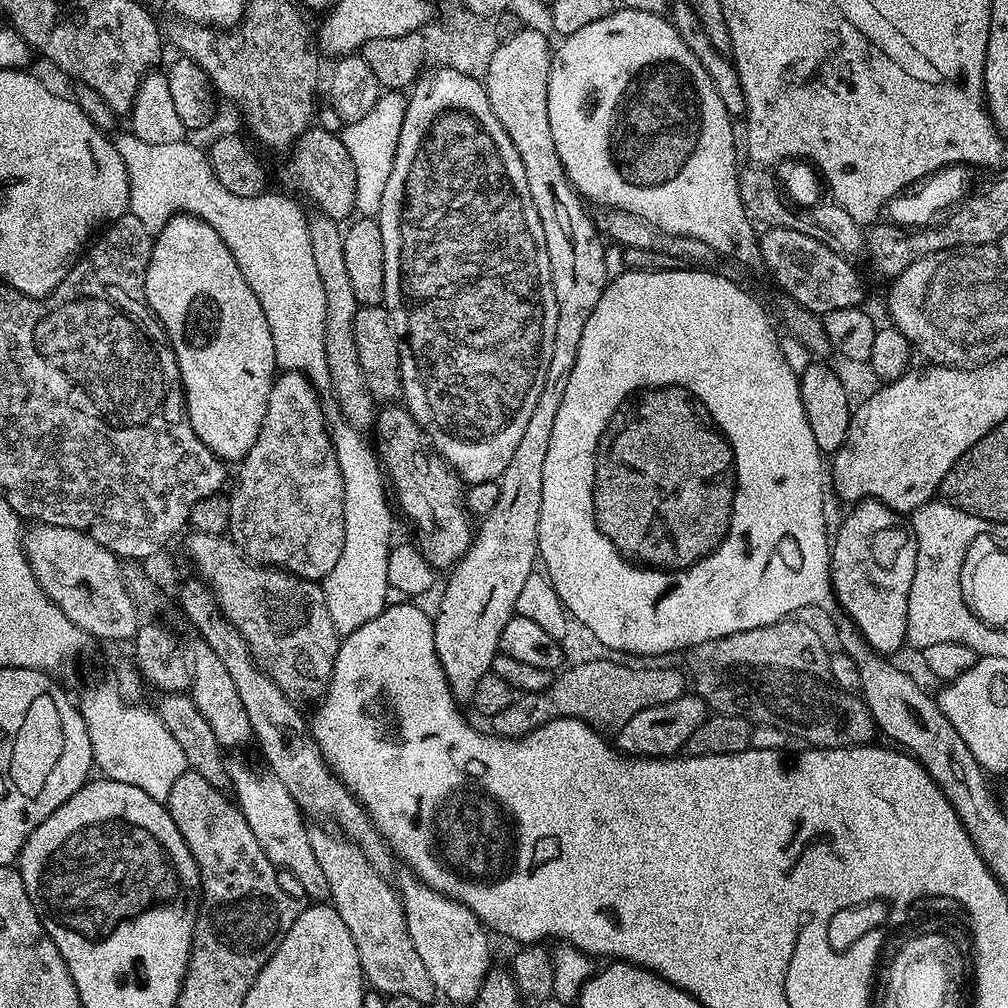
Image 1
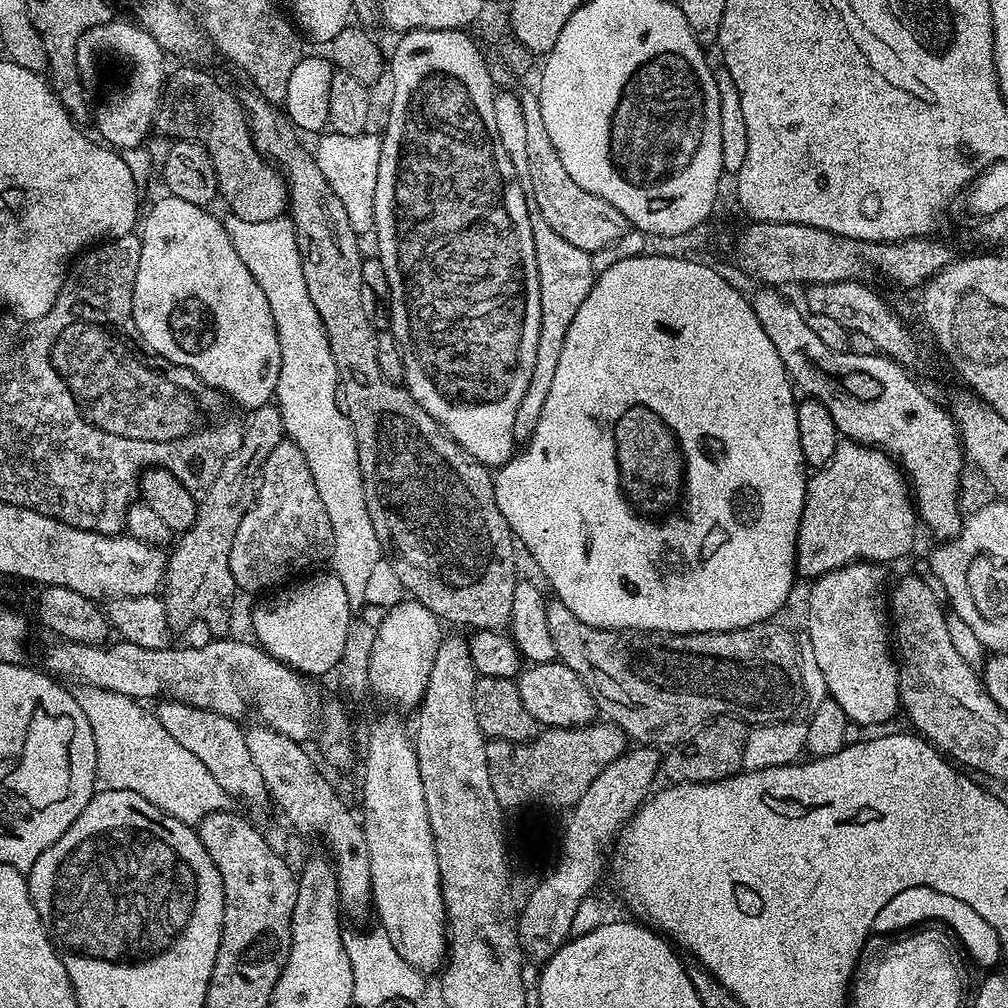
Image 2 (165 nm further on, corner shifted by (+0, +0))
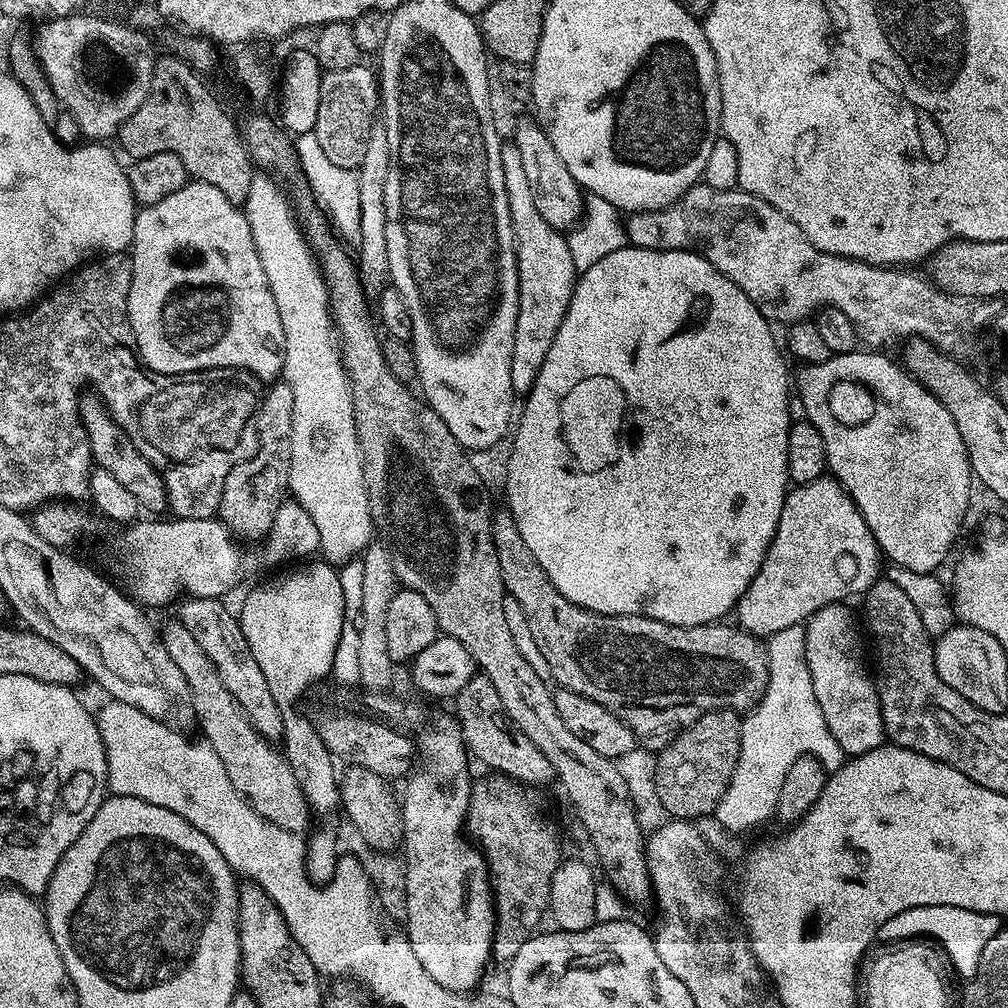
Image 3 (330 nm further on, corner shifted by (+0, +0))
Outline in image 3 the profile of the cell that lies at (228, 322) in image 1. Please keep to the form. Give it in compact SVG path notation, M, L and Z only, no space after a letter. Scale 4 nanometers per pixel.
M196 180L184 184L180 190L174 190L174 194L158 202L141 207L136 213L130 255L132 257L132 281L128 295L128 321L136 336L140 356L144 359L147 368L162 374L203 372L206 368L241 368L254 374L262 382L275 381L283 373L286 334L282 334L282 318L278 314L278 302L274 302L274 294L267 288L266 270L262 270L262 258L258 258L254 236L250 234L250 222L246 218L243 207L230 202L230 198L222 194L222 190L201 180Z

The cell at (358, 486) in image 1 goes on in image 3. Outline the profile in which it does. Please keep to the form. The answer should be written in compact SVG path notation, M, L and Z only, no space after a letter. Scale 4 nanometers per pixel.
M253 175L242 207L250 222L250 234L254 236L258 258L262 258L262 270L266 270L267 288L274 294L274 302L278 302L282 334L286 334L282 380L290 386L290 391L294 394L288 487L296 503L304 507L310 518L314 518L323 555L332 562L347 562L359 557L373 543L374 525L372 515L368 513L368 495L364 489L352 387L348 381L348 371L340 358L340 345L332 326L332 310L328 306L328 288L324 285L324 274L320 271L317 257L308 245L308 240L300 230L285 189L271 175Z

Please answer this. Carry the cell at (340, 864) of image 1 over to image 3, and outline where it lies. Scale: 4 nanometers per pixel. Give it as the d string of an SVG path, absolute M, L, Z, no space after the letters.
M199 598L185 599L185 604L180 608L178 623L186 626L190 634L194 634L198 646L206 650L206 658L214 662L226 690L234 694L234 702L242 706L246 718L270 742L279 741L282 737L282 714L278 710L278 702L274 702L274 694L270 694L270 686L266 686L266 674L254 662L254 654L250 654L250 646L240 629L239 619L228 613L223 599L201 600Z

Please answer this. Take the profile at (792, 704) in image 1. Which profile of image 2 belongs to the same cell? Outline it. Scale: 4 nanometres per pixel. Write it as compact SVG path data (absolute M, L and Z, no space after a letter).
M555 598L549 599L546 606L546 622L550 626L550 638L554 638L554 646L560 663L570 666L582 682L586 682L586 690L594 698L597 709L604 712L611 723L617 724L624 731L629 741L640 746L671 746L679 744L681 740L687 740L697 728L702 727L707 721L718 716L738 716L741 720L752 726L763 726L766 724L778 724L793 719L796 712L796 699L801 699L802 685L800 683L800 661L796 655L797 637L794 638L784 628L779 628L776 622L765 622L763 624L745 624L734 630L725 632L682 632L668 635L662 632L634 632L631 630L609 630L606 628L595 628L578 618L567 608L562 601Z

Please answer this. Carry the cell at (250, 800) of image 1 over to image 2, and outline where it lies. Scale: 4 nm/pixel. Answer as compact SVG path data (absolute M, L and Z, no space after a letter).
M169 699L167 703L158 709L162 726L172 738L186 746L186 750L190 750L190 754L194 754L194 758L198 758L198 762L210 770L210 774L214 774L214 782L218 782L218 786L222 786L229 797L241 796L248 804L260 804L269 799L262 770L254 766L254 758L246 746L245 729L237 721L210 710L183 704L180 700Z

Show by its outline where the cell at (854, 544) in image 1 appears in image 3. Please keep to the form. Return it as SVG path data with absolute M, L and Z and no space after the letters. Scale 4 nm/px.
M844 602L828 604L818 610L803 625L804 657L810 670L810 682L814 682L814 698L818 698L818 706L822 706L822 718L826 718L826 726L830 734L834 734L834 742L844 751L845 757L864 756L870 750L879 748L885 743L884 723L880 709L880 693L876 690L873 673L864 665L864 648L860 645L860 632L852 621L852 612Z

